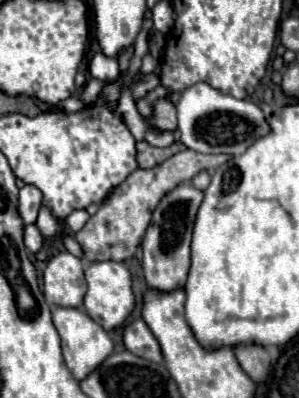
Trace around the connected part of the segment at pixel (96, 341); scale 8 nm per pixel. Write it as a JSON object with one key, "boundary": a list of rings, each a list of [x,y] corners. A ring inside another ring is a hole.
{"boundary":[[[54,306],[52,308],[52,320],[54,320],[54,326],[56,326],[56,330],[60,334],[60,340],[62,340],[64,362],[78,382],[84,380],[84,376],[88,376],[88,372],[92,372],[92,368],[98,368],[112,354],[114,346],[112,346],[110,336],[84,310]]]}

